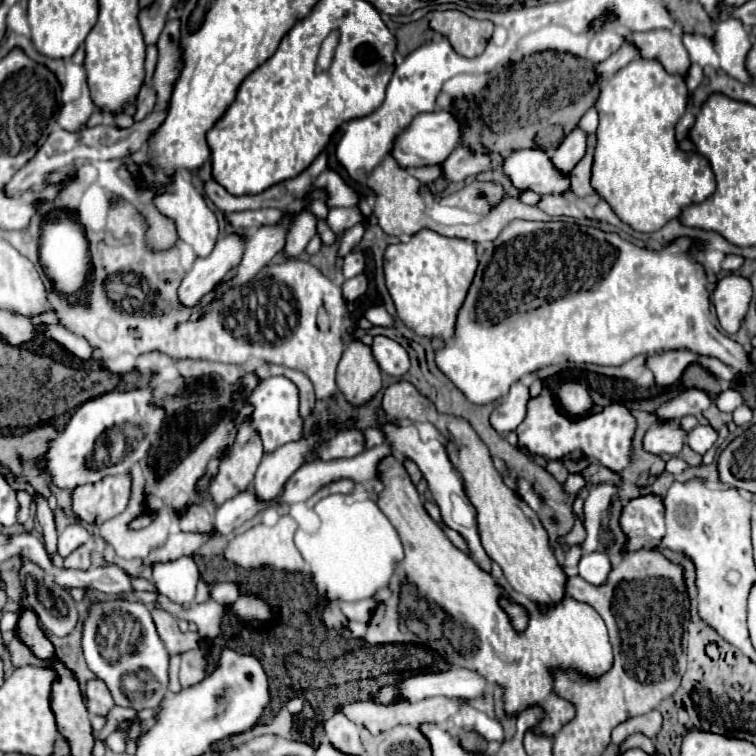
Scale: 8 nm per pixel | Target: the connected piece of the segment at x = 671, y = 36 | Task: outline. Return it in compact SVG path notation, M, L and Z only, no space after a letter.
M657 29L657 31L647 31L647 33L629 33L625 41L635 45L641 57L659 61L669 73L685 75L691 65L687 49L683 47L681 35L677 31Z

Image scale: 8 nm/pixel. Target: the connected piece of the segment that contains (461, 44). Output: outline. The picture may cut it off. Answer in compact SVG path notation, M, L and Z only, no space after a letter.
M457 9L433 11L429 25L431 29L445 35L453 43L455 51L465 57L481 55L493 33L491 21L473 19Z

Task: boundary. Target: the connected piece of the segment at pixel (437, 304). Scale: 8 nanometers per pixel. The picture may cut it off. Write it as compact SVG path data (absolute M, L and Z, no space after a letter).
M421 229L405 243L393 243L385 249L385 281L395 301L399 319L423 337L453 337L453 323L465 299L465 291L477 269L475 243L449 239L431 229Z

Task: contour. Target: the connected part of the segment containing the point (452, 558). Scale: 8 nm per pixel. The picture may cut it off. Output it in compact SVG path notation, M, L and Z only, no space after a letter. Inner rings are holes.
M389 459L389 463L381 467L381 479L385 483L385 489L381 495L377 495L377 505L399 533L405 557L397 565L397 571L393 573L389 585L393 595L377 607L375 615L369 621L367 643L417 643L435 651L453 667L465 667L479 673L487 683L499 685L503 689L503 711L507 717L515 719L529 707L541 707L545 711L545 717L533 725L533 731L537 735L553 737L557 731L561 731L563 725L575 719L575 705L555 693L553 675L557 671L573 669L581 677L593 681L603 677L613 667L613 649L603 619L597 615L597 611L593 611L593 607L579 603L573 597L565 597L563 603L559 603L557 607L541 611L543 617L537 617L533 611L529 611L529 631L525 631L525 635L517 635L517 631L509 627L505 611L497 607L497 583L493 583L493 579L489 579L485 571L477 571L477 563L473 563L467 553L459 551L447 539L441 525L427 515L405 467L397 459Z

